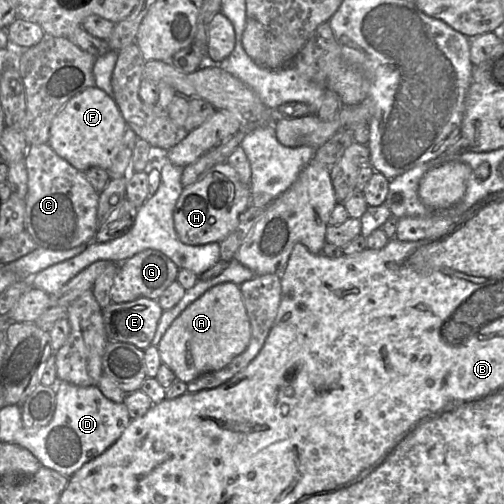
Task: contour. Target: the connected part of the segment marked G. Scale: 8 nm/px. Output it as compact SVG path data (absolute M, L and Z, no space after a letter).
M146 249L119 264L110 290L113 303L131 302L138 298L157 300L166 288L177 279L179 268L165 254Z

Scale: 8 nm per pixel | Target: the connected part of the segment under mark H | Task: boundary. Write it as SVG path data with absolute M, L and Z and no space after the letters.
M228 162L219 163L201 180L183 188L174 208L174 228L179 239L187 245L220 243L235 230L240 215L250 205L250 187L240 181L238 173Z

